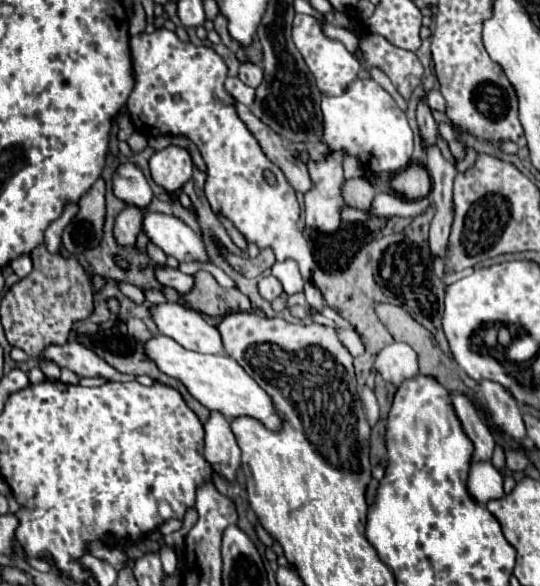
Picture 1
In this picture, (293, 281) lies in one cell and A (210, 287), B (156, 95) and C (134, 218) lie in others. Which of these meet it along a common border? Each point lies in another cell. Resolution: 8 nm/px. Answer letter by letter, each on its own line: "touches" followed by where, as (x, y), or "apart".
A: apart
B: touches (299, 270)
C: apart

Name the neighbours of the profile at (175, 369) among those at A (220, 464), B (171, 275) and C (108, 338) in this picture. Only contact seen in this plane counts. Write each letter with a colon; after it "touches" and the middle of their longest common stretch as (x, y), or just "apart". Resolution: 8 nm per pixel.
A: touches (222, 414)
B: apart
C: touches (173, 376)

